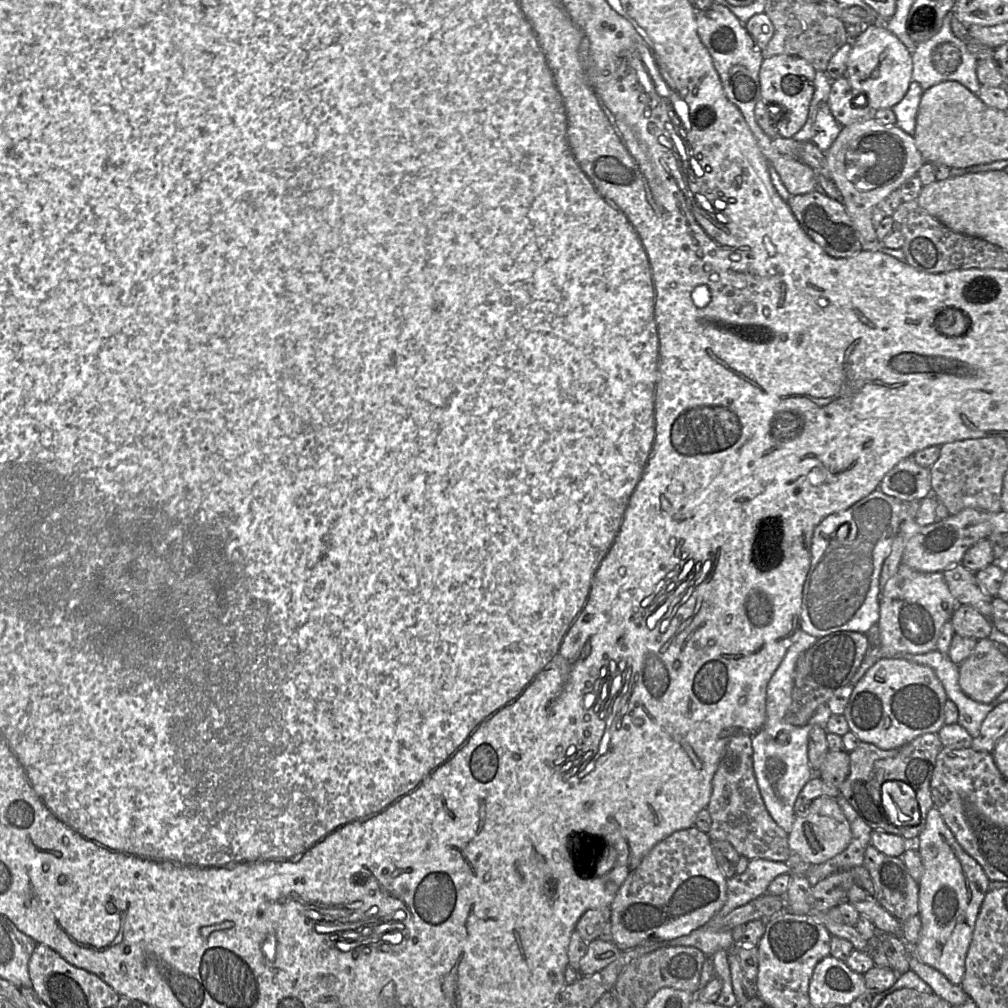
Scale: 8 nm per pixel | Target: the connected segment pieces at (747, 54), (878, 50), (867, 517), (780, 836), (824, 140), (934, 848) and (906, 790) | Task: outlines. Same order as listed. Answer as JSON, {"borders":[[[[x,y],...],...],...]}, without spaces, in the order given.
{"borders":[[[[714,2],[705,10],[696,10],[697,33],[710,53],[713,65],[719,75],[724,93],[743,115],[753,133],[758,146],[769,163],[772,139],[759,127],[755,120],[754,109],[762,98],[760,92],[759,72],[763,61],[761,50],[756,47],[745,26],[726,7]]],[[[865,26],[847,61],[846,77],[852,87],[863,91],[873,112],[893,108],[906,95],[912,81],[912,54],[896,35],[883,26]]],[[[876,489],[846,510],[827,516],[814,529],[811,544],[811,566],[803,587],[799,628],[823,638],[831,633],[855,631],[866,633],[870,646],[879,647],[878,620],[880,617],[880,574],[892,543],[899,534],[901,501]]],[[[741,734],[732,737],[726,744],[718,768],[712,779],[712,793],[707,810],[711,816],[708,836],[711,841],[727,841],[740,856],[748,859],[767,859],[785,862],[791,855],[788,834],[776,824],[764,805],[753,769],[752,736]]],[[[816,71],[815,92],[804,126],[793,136],[798,142],[814,143],[823,153],[839,135],[842,126],[833,117],[829,107],[832,80],[826,71]]],[[[934,806],[915,846],[923,865],[918,900],[922,927],[918,943],[909,948],[910,954],[940,971],[951,983],[961,985],[975,923],[990,880],[981,865],[957,842]]],[[[889,780],[881,786],[887,819],[896,827],[912,827],[919,822],[920,809],[914,790],[905,782]]]]}

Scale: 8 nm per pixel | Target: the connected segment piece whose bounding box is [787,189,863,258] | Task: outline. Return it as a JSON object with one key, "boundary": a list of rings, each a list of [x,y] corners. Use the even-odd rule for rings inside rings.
{"boundary":[[[815,189],[805,194],[790,195],[787,203],[806,234],[831,257],[847,258],[863,250],[859,233],[841,200]]]}

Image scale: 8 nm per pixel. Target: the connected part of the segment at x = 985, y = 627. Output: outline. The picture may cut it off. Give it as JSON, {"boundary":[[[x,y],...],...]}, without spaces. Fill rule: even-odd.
{"boundary":[[[958,605],[949,621],[962,637],[980,640],[989,637],[993,630],[991,621],[969,605]]]}

